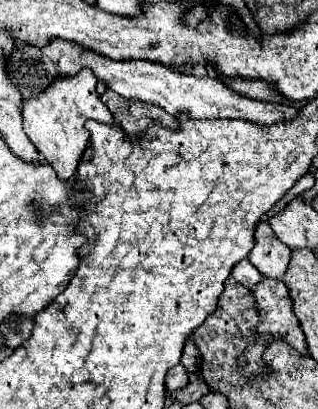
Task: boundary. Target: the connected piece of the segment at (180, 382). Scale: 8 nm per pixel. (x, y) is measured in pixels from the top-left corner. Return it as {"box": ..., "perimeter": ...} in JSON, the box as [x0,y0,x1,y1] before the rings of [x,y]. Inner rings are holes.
{"box":[166,365,188,393],"perimeter":[[[176,365],[166,373],[166,389],[168,389],[168,393],[176,391],[176,389],[182,389],[186,385],[188,385],[188,373],[186,373],[184,365]]]}

